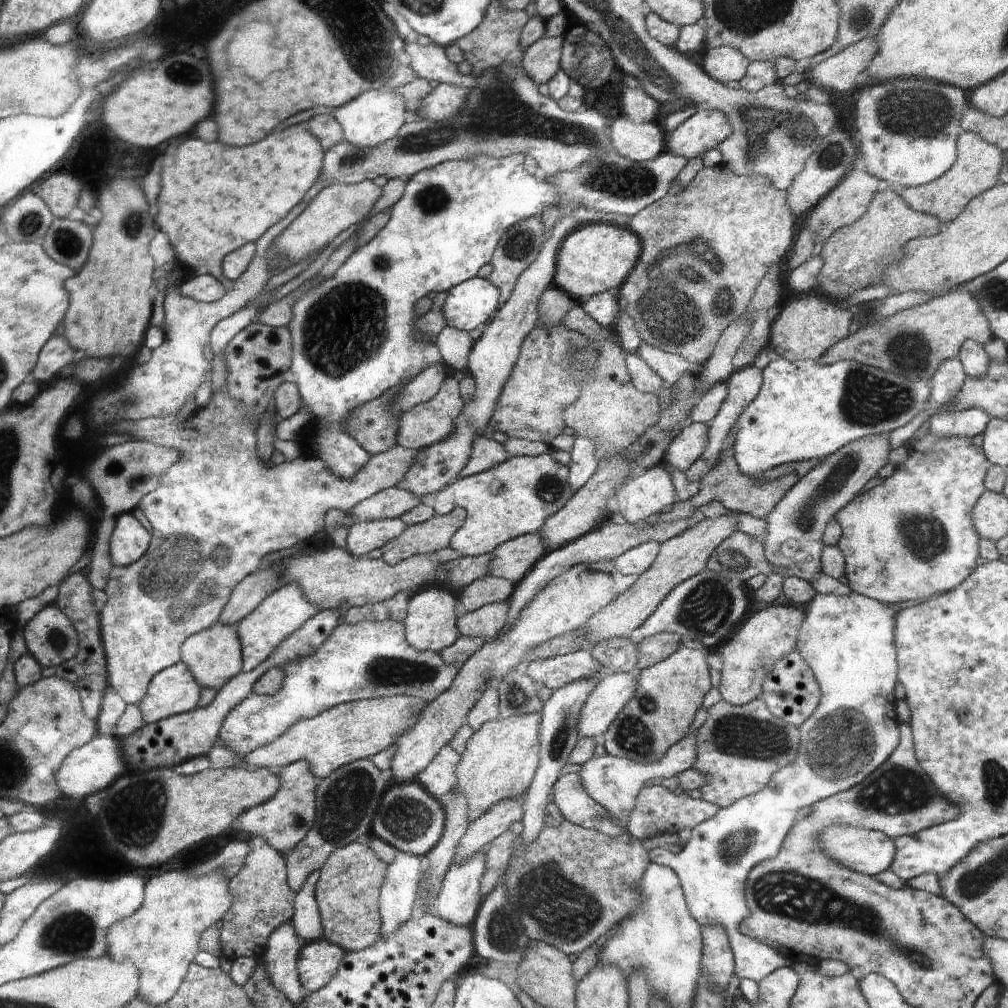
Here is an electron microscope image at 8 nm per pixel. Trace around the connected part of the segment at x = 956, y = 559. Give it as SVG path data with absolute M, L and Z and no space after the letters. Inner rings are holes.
M930 430L925 438L907 447L907 451L905 463L897 466L881 484L850 501L834 518L842 531L837 546L845 555L847 585L855 593L890 604L949 592L968 578L980 556L973 510L978 498L985 494L985 477L993 466L983 449L974 448L971 438L937 439Z

